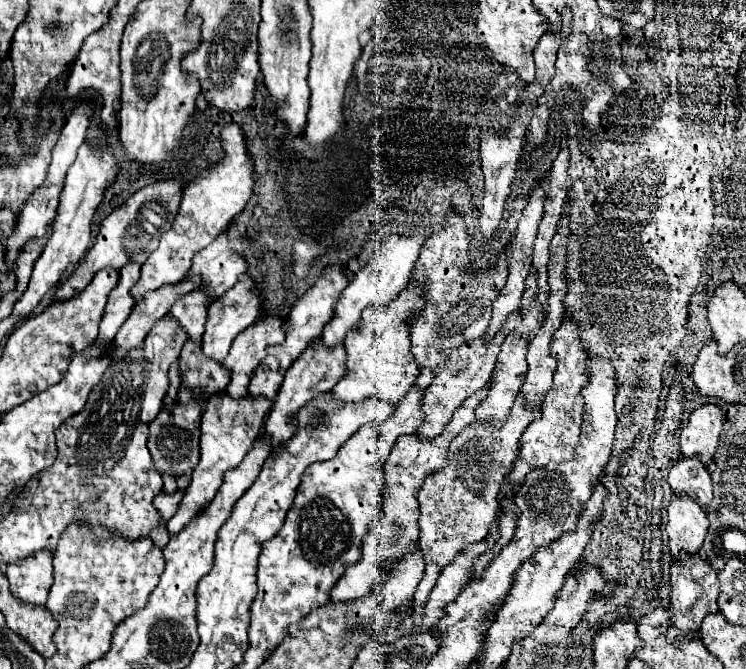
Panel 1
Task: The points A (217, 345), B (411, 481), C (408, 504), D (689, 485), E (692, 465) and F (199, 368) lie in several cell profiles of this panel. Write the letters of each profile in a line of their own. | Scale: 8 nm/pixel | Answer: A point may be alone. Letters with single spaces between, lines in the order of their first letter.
A
B C
D E
F

